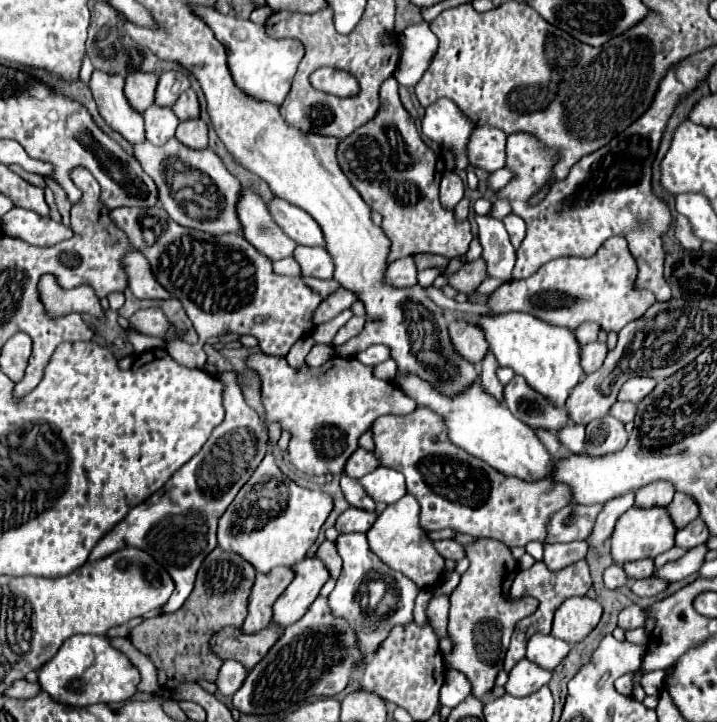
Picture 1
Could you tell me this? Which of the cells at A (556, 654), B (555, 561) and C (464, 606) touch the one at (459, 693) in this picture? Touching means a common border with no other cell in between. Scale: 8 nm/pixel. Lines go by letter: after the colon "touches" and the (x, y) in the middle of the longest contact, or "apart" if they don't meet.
A: apart
B: apart
C: touches (464, 676)

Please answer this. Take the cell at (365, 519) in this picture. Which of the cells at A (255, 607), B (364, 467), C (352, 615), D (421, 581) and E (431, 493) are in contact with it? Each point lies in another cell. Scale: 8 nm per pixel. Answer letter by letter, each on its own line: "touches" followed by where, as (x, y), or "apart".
A: apart
B: apart
C: touches (354, 531)
D: touches (372, 525)
E: apart

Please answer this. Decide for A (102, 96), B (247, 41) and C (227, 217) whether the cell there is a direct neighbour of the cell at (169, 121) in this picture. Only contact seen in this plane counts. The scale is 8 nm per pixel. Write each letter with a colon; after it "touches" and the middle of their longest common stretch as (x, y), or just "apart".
A: touches (144, 126)
B: apart
C: touches (159, 144)

